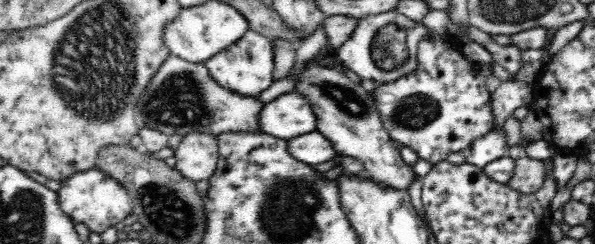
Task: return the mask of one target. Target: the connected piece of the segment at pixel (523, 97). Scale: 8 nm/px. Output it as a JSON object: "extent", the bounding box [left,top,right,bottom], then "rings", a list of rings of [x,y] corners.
{"extent":[492,79,532,127],"rings":[[[506,79],[492,93],[492,109],[495,126],[503,127],[508,115],[520,107],[529,107],[532,101],[532,88],[527,82],[517,79]]]}

